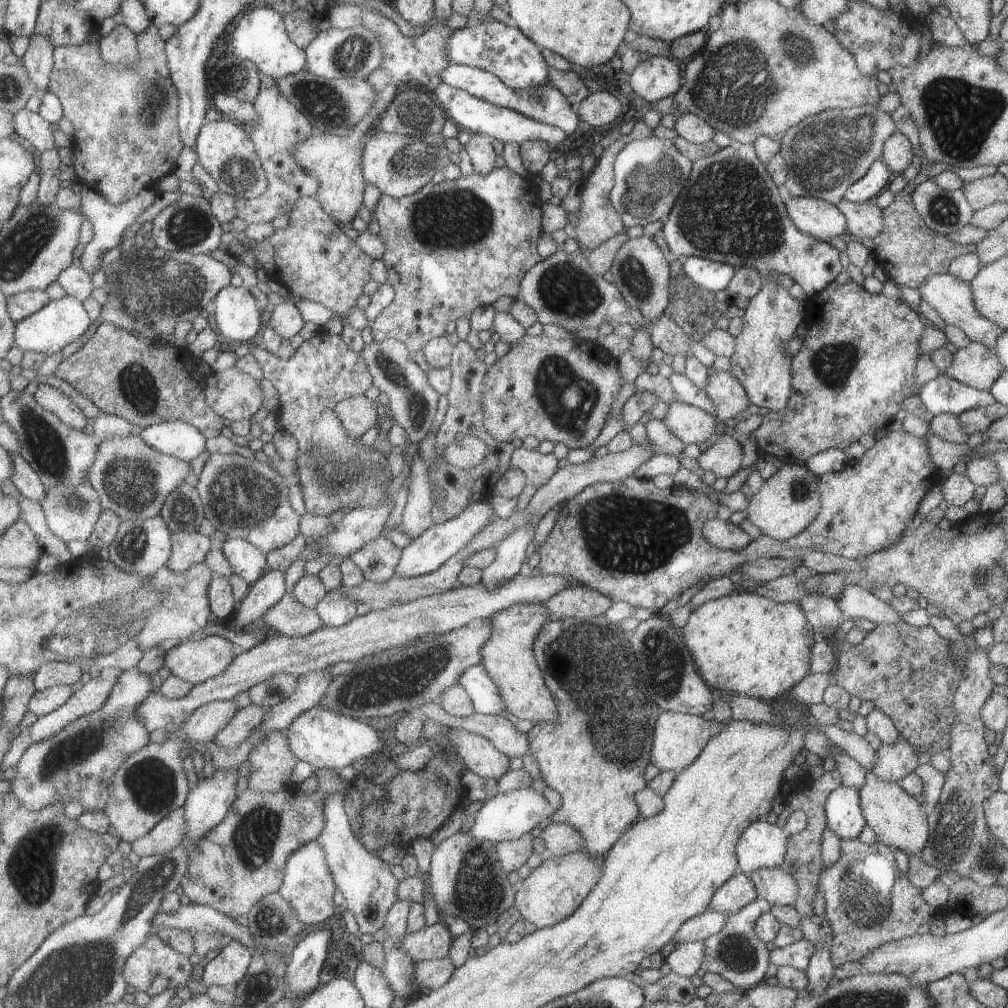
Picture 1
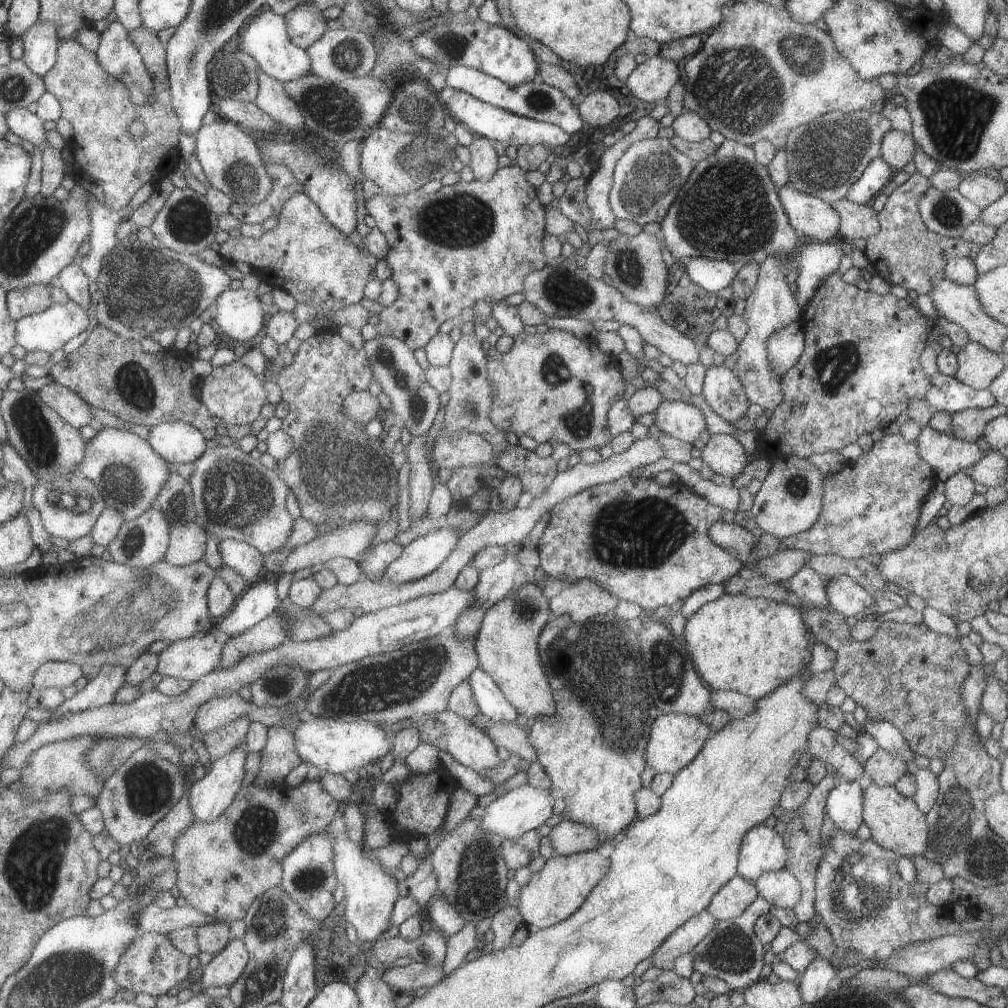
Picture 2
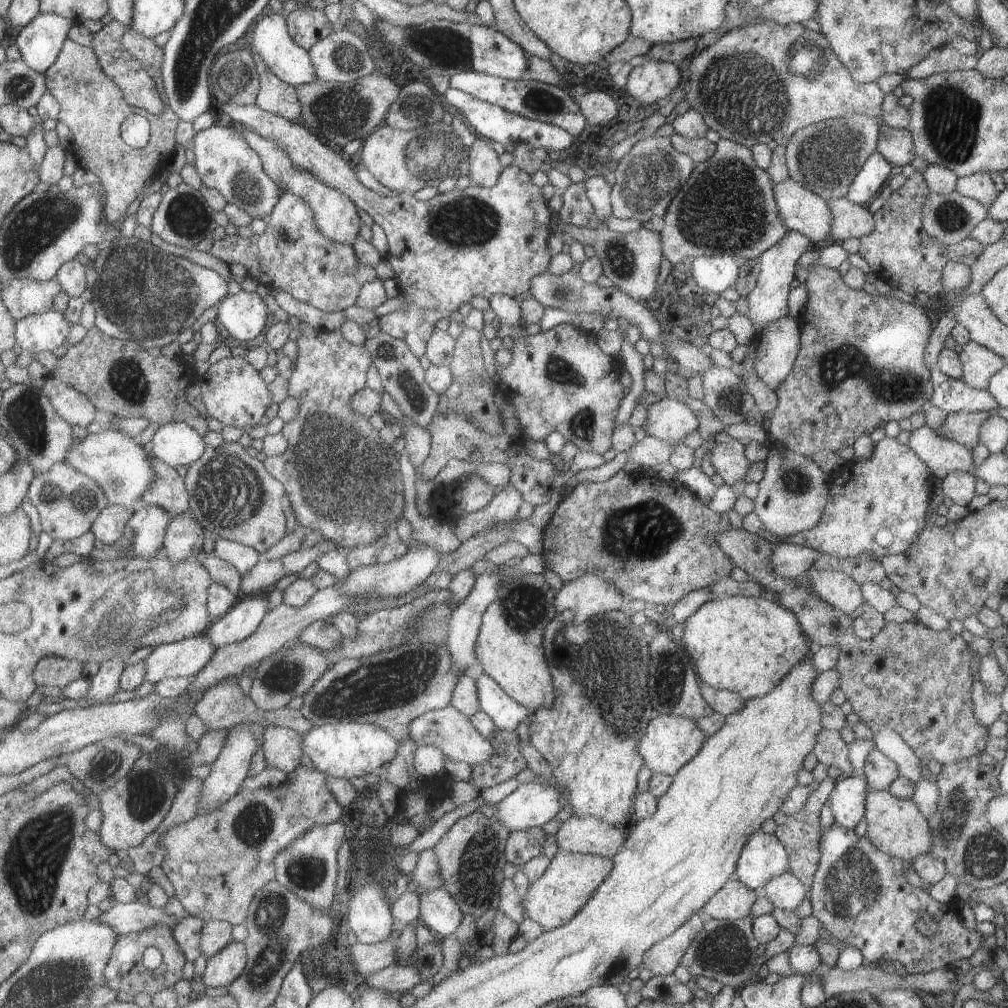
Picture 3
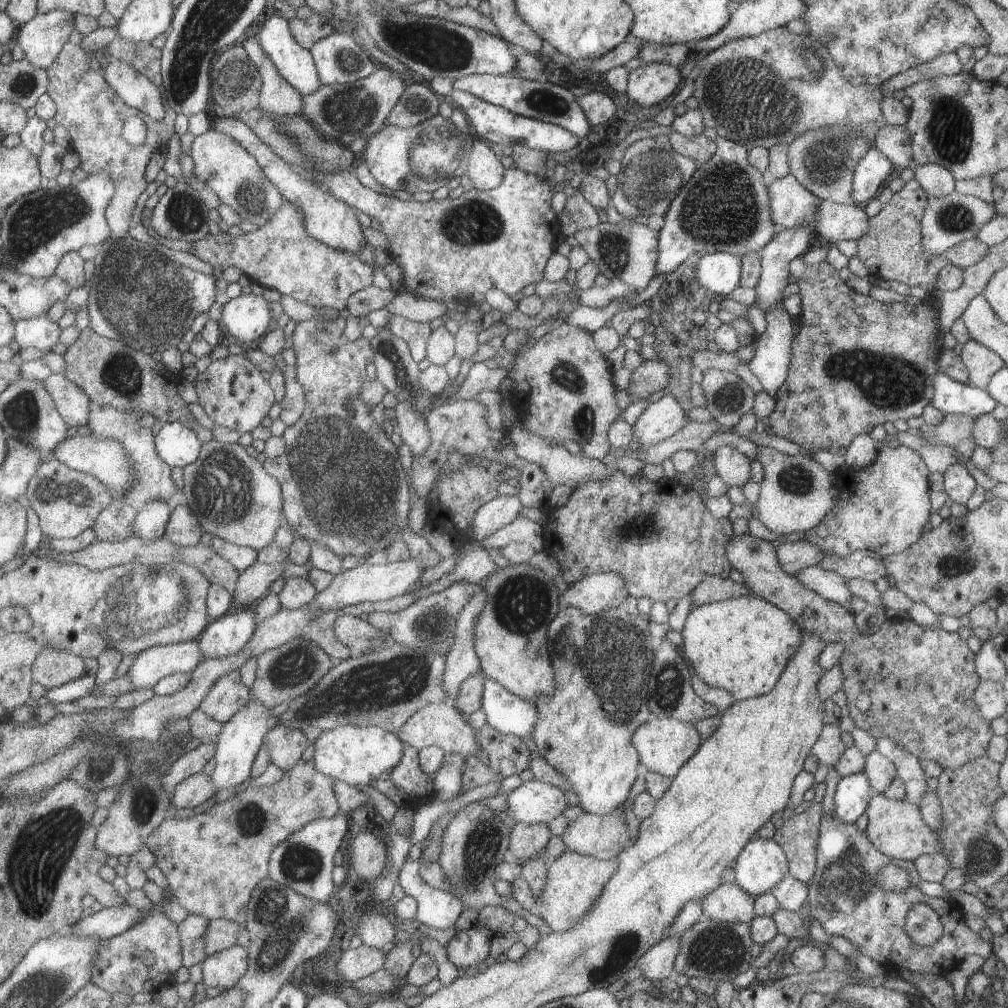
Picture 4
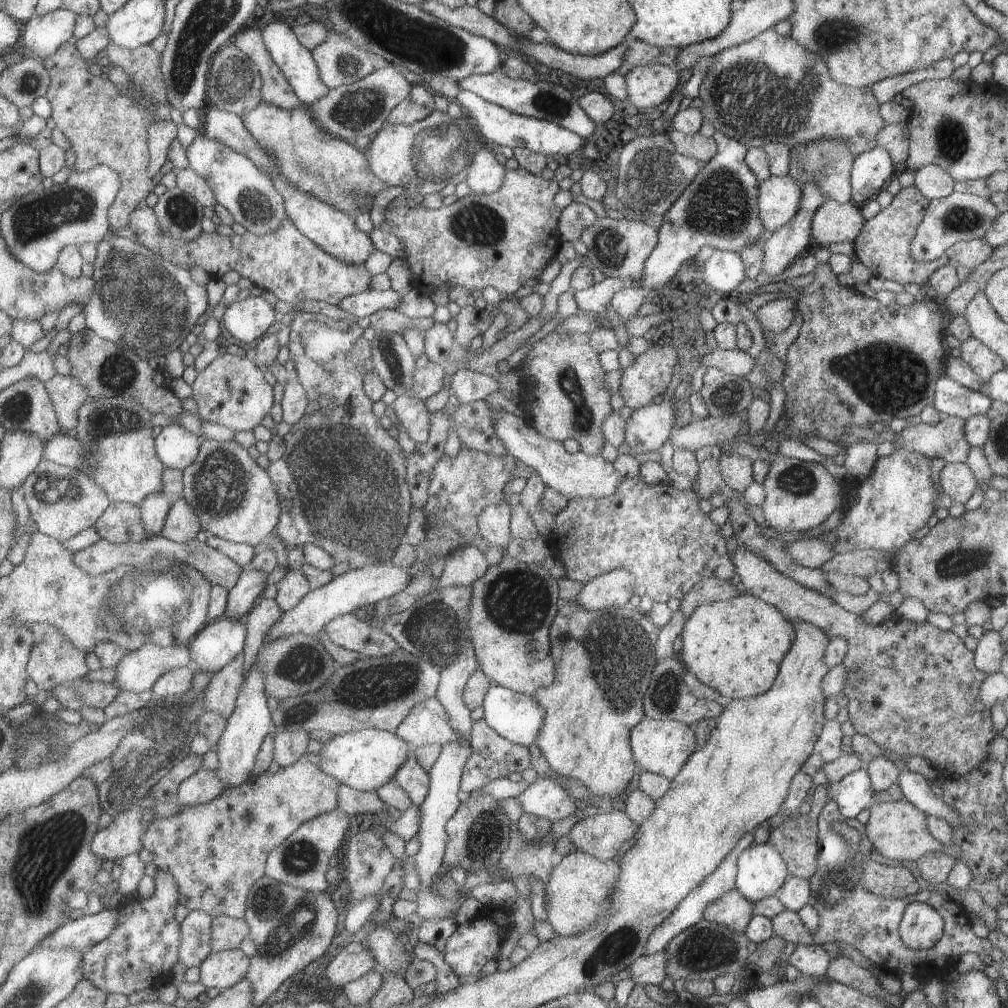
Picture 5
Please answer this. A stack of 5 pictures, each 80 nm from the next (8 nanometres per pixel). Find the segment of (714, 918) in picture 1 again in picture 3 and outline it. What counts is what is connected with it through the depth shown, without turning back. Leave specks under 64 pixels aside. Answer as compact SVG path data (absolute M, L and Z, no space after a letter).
M693 913L687 921L677 927L677 930L646 950L641 966L654 975L673 973L695 933L702 929L702 920L701 913Z

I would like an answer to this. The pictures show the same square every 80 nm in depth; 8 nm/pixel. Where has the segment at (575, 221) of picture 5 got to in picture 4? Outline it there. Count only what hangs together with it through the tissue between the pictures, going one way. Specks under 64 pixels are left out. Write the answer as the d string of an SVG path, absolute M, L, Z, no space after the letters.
M579 190L574 193L574 196L567 197L561 213L556 215L561 239L599 222L596 208L583 198Z

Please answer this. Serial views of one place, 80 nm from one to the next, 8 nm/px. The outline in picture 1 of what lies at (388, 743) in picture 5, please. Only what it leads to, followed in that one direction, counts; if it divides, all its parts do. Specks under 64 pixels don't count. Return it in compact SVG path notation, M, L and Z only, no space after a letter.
M317 705L315 708L304 712L287 730L292 751L300 758L318 769L333 769L334 771L349 766L357 761L379 752L385 744L365 721L347 718L328 708Z

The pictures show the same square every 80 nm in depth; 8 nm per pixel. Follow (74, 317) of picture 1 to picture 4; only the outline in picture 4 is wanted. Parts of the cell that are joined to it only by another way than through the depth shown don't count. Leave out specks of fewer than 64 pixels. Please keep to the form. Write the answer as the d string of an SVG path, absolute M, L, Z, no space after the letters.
M35 317L34 319L19 319L16 321L16 336L14 340L22 348L36 348L46 352L59 343L61 328L51 318Z

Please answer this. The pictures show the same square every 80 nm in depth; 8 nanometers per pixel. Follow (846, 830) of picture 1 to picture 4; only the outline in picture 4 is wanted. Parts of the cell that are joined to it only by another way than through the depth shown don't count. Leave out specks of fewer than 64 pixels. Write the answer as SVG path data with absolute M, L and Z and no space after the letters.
M863 771L840 778L833 794L834 816L845 824L854 824L865 813L872 791Z

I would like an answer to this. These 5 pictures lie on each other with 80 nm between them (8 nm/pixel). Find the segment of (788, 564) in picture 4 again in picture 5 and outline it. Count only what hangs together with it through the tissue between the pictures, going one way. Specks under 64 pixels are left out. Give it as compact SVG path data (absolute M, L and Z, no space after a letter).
M819 538L800 539L785 543L785 550L793 564L808 568L820 568L823 562L833 557L833 548Z

